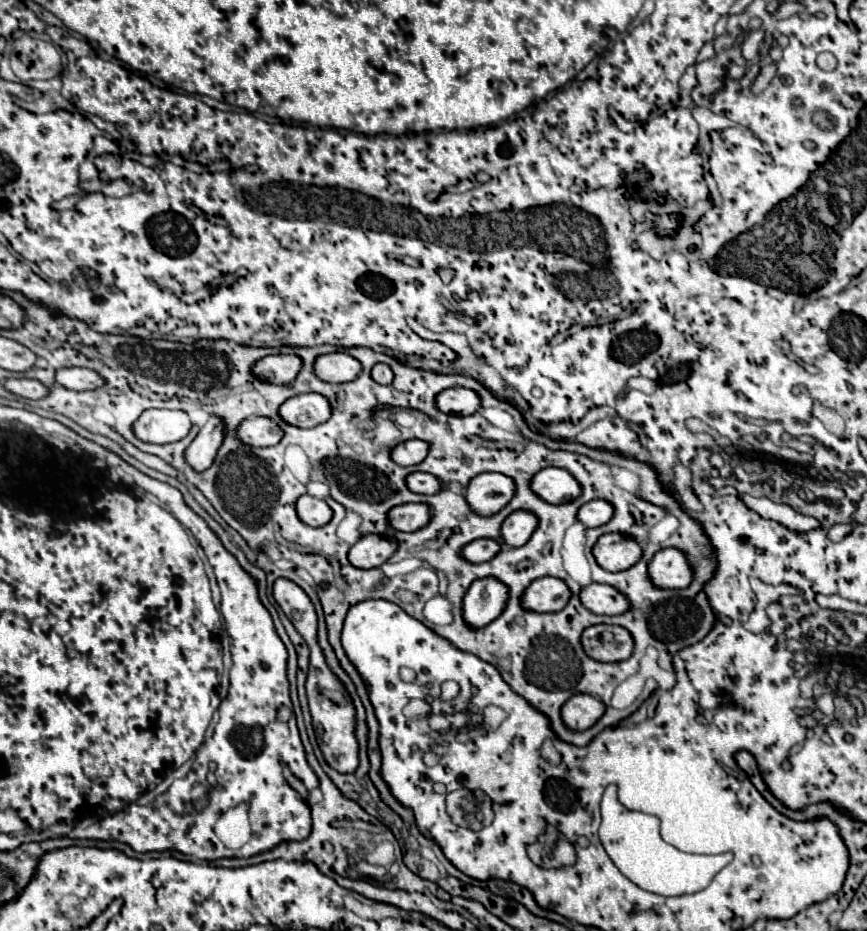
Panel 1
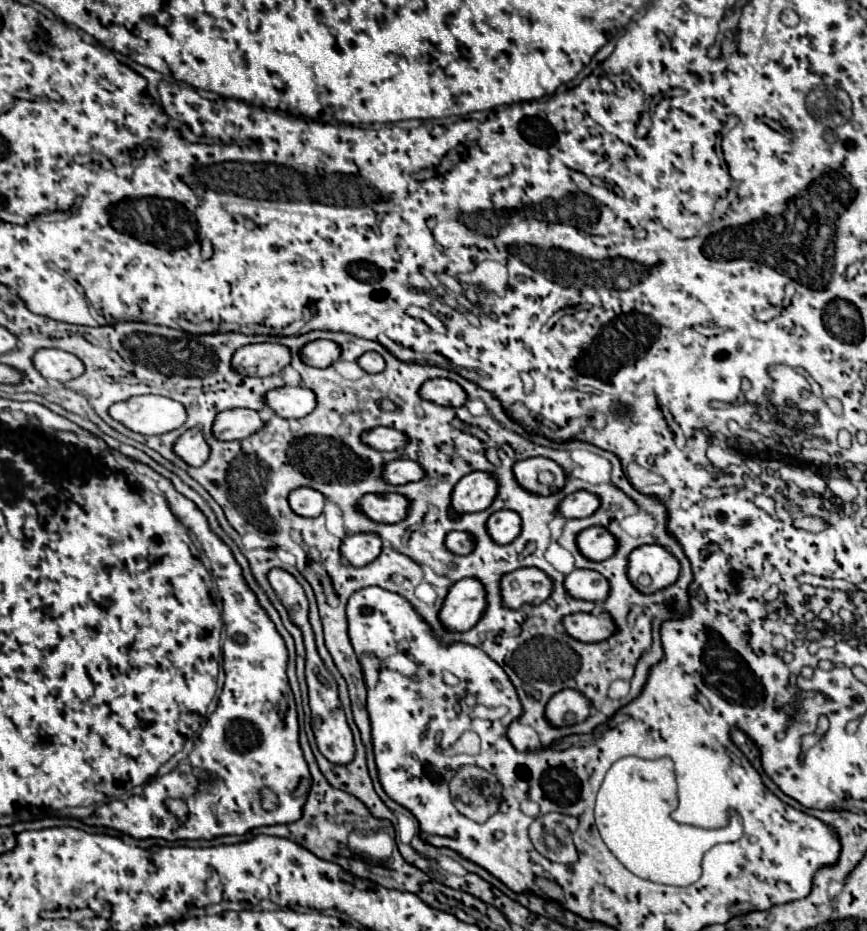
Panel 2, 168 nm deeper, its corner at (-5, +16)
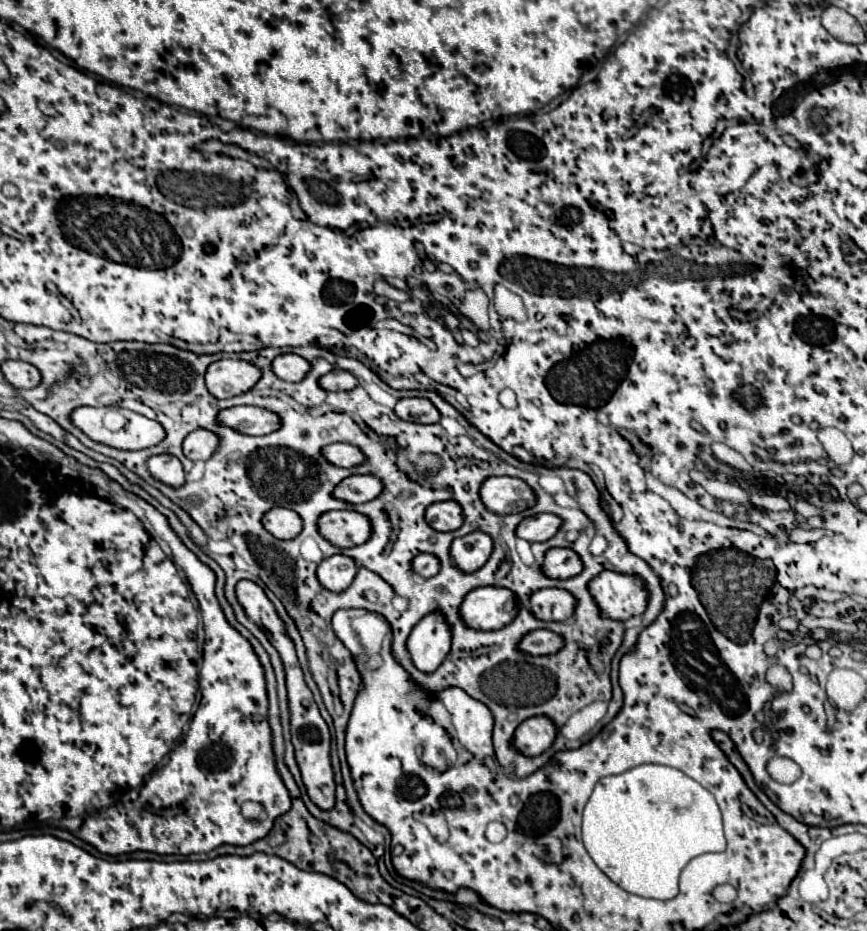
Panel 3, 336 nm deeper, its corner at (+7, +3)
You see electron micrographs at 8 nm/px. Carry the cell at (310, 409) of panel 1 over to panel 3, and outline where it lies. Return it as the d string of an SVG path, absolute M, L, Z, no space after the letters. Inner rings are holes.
M255 405L223 409L219 413L219 423L229 425L245 435L267 435L279 429L281 425L277 413L271 413L269 409L259 409Z

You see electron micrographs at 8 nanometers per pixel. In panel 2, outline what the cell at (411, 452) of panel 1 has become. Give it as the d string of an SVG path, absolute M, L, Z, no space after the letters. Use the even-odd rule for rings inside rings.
M371 428L369 432L361 434L361 442L375 448L375 450L395 450L407 444L407 438L393 428Z

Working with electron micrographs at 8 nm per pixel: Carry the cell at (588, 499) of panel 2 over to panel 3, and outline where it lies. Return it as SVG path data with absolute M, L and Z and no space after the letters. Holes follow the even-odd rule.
M537 513L519 523L517 535L527 541L547 541L561 529L561 525L561 517L555 517L553 513Z

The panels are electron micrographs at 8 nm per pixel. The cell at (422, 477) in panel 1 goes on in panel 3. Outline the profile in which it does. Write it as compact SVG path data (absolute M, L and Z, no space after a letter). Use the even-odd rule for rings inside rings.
M351 475L343 479L333 491L337 499L343 499L353 505L373 501L381 493L383 493L383 481L379 481L379 477L375 475Z

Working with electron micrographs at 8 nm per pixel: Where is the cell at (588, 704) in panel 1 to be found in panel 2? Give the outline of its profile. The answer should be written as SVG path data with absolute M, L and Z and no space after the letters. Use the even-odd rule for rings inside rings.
M563 690L563 692L557 692L555 696L551 696L551 700L547 702L545 718L551 726L563 728L563 726L583 722L589 716L589 708L591 708L591 704L587 704L587 700L583 700L583 696L579 696L579 692Z

